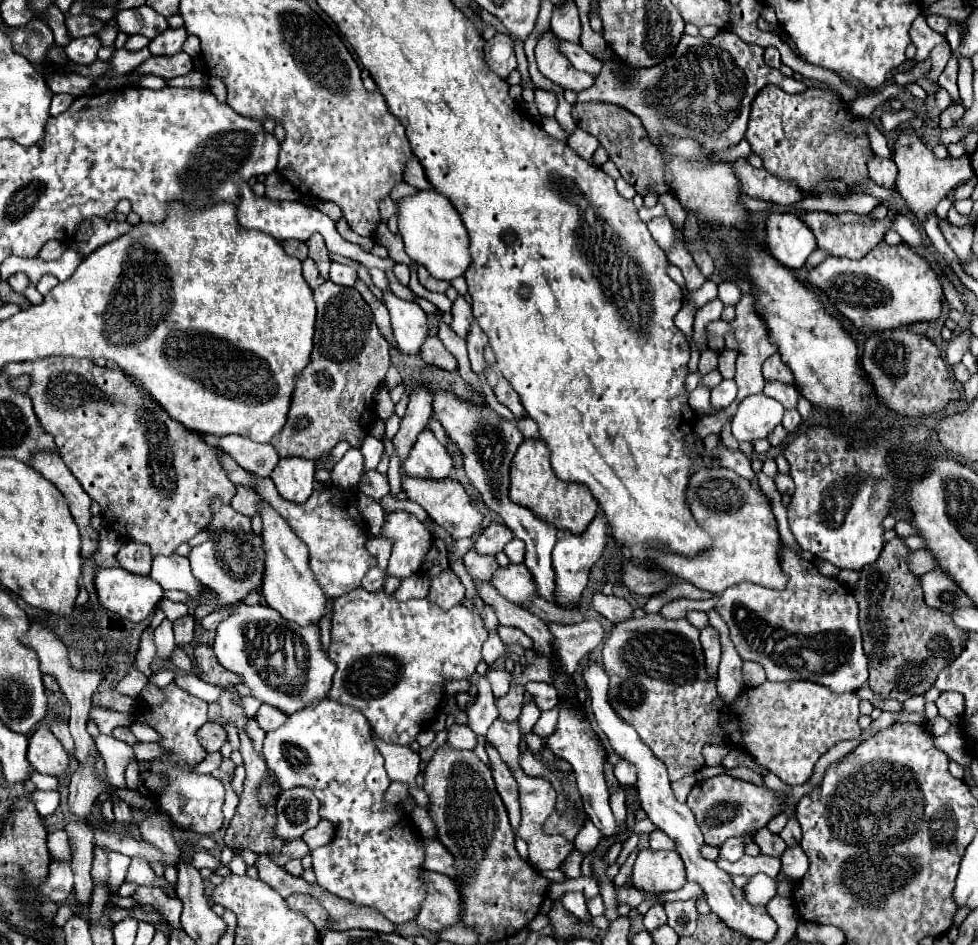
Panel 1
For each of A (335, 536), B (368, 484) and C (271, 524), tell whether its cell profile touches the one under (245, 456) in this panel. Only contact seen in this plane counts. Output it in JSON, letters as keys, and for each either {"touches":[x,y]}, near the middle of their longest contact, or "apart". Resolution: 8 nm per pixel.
{"A":{"touches":[259,475]},"B":"apart","C":"apart"}

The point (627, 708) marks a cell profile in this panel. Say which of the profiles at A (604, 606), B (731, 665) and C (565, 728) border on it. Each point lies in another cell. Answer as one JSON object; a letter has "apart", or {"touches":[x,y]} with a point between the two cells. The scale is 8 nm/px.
{"A":{"touches":[624,620]},"B":{"touches":[723,697]},"C":"apart"}

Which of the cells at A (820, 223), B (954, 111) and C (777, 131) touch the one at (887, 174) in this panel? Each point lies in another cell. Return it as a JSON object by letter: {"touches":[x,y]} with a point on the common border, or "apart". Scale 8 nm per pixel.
{"A":"apart","B":"apart","C":{"touches":[866,166]}}

